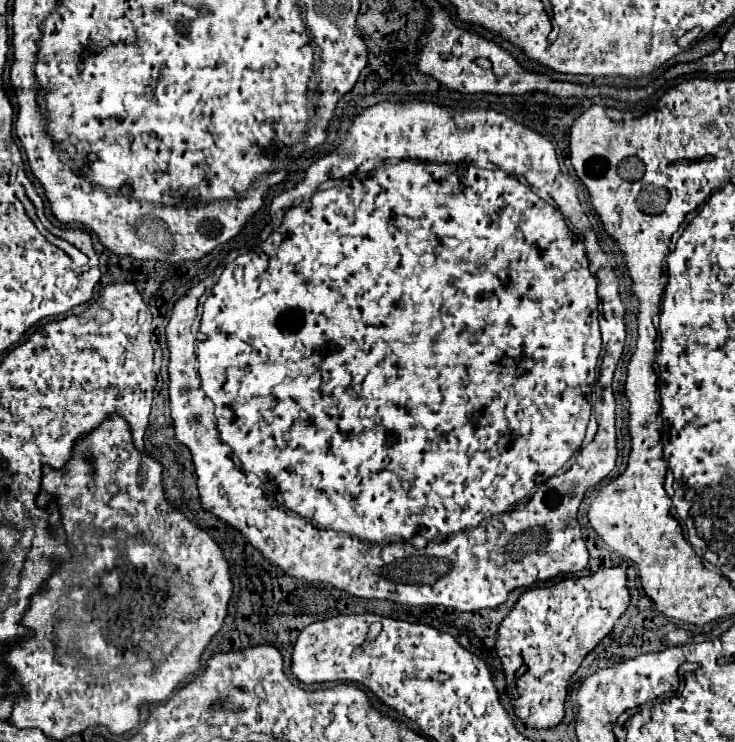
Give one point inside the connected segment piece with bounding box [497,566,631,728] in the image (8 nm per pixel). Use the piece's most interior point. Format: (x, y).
(543, 641)

